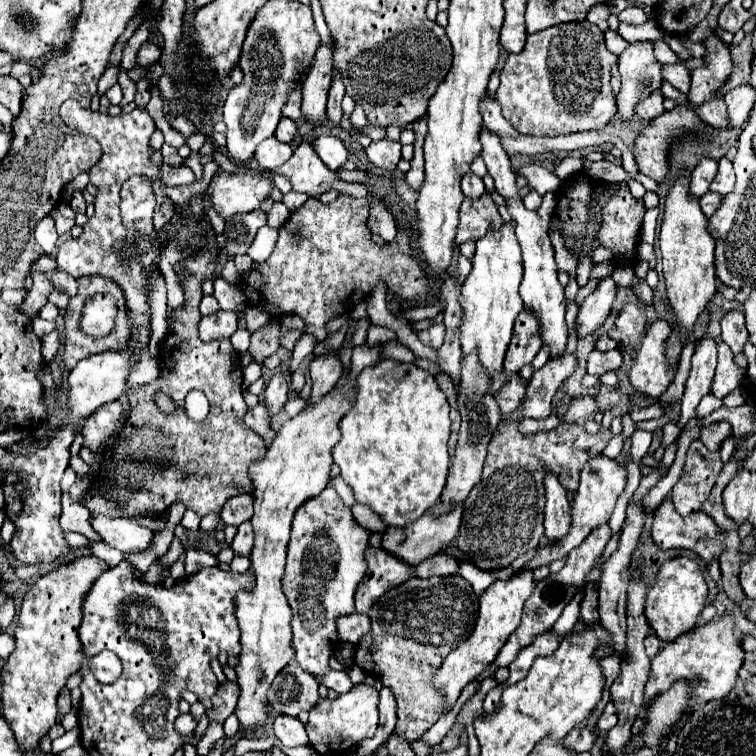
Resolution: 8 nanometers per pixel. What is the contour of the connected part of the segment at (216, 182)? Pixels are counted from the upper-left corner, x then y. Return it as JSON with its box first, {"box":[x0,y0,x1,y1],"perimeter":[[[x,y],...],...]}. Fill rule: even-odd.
{"box":[206,174,270,220],"perimeter":[[[214,174],[206,192],[224,220],[234,214],[246,214],[256,210],[260,202],[270,194],[270,180],[248,174]],[[226,196],[226,202],[224,202]]]}

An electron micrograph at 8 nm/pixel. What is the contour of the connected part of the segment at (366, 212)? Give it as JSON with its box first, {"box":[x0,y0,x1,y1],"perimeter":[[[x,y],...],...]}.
{"box":[238,194,430,342],"perimeter":[[[338,194],[338,198],[330,204],[322,204],[316,198],[308,198],[302,208],[292,212],[290,220],[280,228],[280,236],[276,242],[274,252],[268,256],[266,262],[262,264],[252,264],[252,270],[242,274],[238,288],[244,292],[246,302],[258,310],[266,310],[272,316],[286,316],[286,314],[296,314],[304,320],[306,334],[312,334],[316,342],[326,340],[326,322],[332,320],[334,316],[340,314],[350,314],[354,306],[364,302],[372,290],[384,282],[388,292],[394,296],[400,296],[402,300],[408,300],[414,304],[420,304],[428,298],[430,294],[430,284],[428,276],[418,264],[414,250],[410,246],[410,220],[408,216],[398,208],[398,206],[386,206],[392,218],[396,220],[398,234],[392,242],[386,244],[376,244],[372,240],[372,232],[366,226],[370,218],[370,204],[372,200],[368,198],[354,198],[350,194]]]}

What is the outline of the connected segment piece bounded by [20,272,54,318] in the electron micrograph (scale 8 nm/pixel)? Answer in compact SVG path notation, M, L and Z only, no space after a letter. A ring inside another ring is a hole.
M32 272L32 282L34 282L34 284L32 284L32 288L28 290L24 304L20 306L20 310L24 310L24 314L30 316L30 318L34 318L34 316L40 312L40 308L46 304L48 294L54 290L52 282L50 282L50 280L46 278L46 274L42 274L42 272Z

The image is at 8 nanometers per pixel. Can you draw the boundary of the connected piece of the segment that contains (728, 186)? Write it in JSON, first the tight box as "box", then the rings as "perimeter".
{"box":[710,158,734,196],"perimeter":[[[722,158],[718,162],[718,174],[710,186],[710,192],[716,192],[720,196],[726,196],[734,188],[734,168],[728,158]]]}

